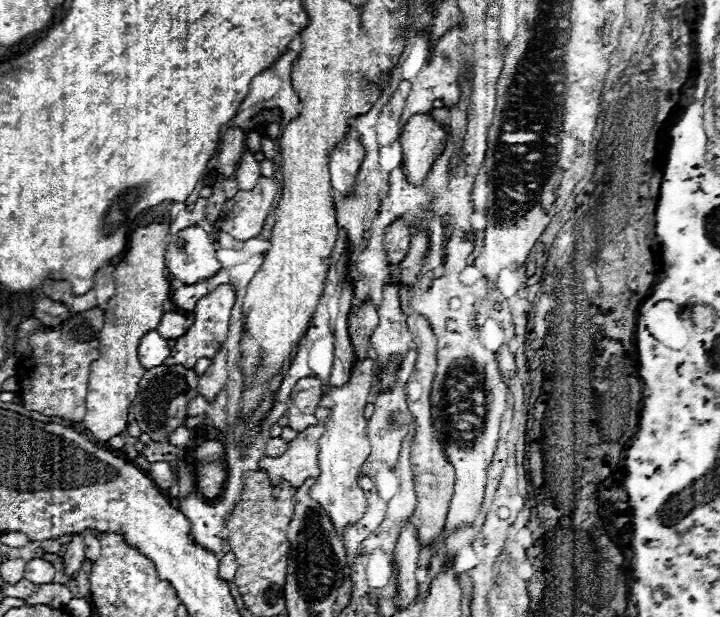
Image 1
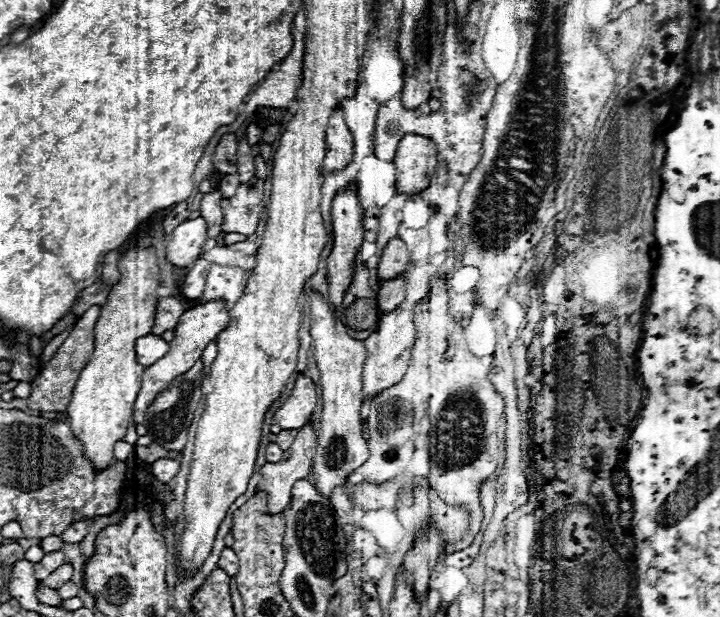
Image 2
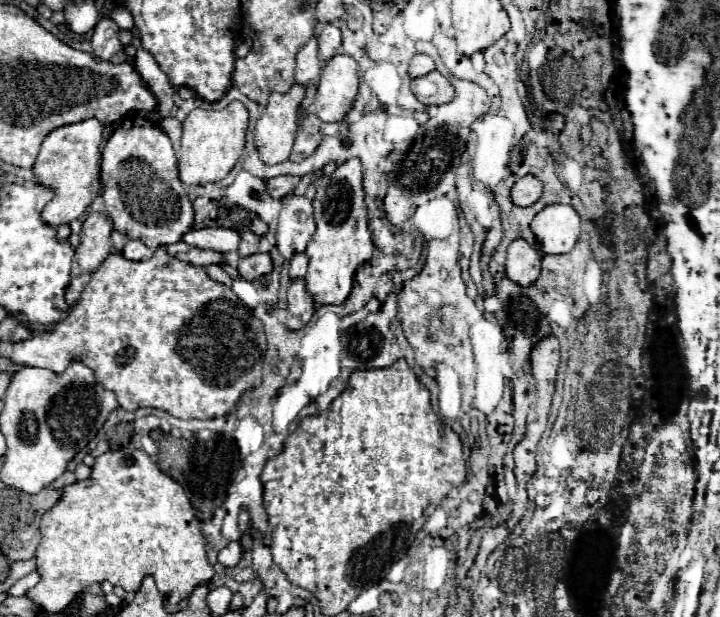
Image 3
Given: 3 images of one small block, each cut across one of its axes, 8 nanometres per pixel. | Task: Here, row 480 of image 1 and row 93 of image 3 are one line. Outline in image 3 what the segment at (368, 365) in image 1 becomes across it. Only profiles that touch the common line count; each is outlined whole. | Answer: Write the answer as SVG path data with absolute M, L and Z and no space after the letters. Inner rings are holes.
M336 54L322 68L312 112L324 122L346 116L358 94L358 62L352 56Z

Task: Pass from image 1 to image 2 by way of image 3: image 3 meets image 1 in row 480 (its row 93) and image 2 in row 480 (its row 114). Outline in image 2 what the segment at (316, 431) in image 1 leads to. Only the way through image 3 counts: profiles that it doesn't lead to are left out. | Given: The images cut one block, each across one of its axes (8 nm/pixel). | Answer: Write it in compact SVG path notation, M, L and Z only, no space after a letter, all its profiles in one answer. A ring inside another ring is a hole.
M304 426L290 450L284 452L284 458L280 462L266 462L260 468L262 480L266 482L268 492L268 514L280 514L290 504L290 492L296 480L306 478L312 466L312 456L304 452L304 446L314 446L314 432L312 426Z

